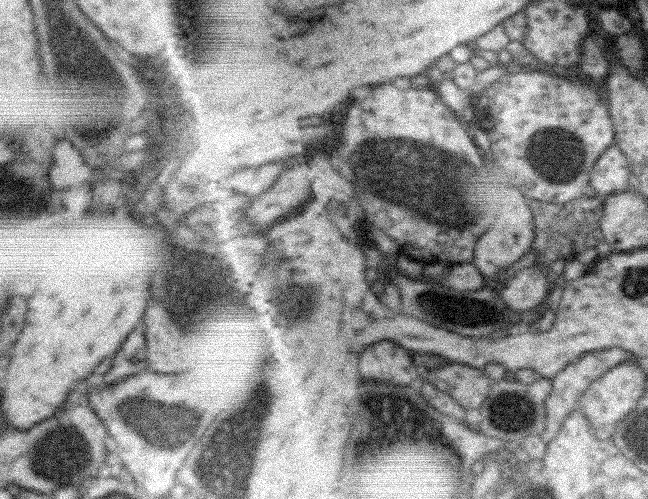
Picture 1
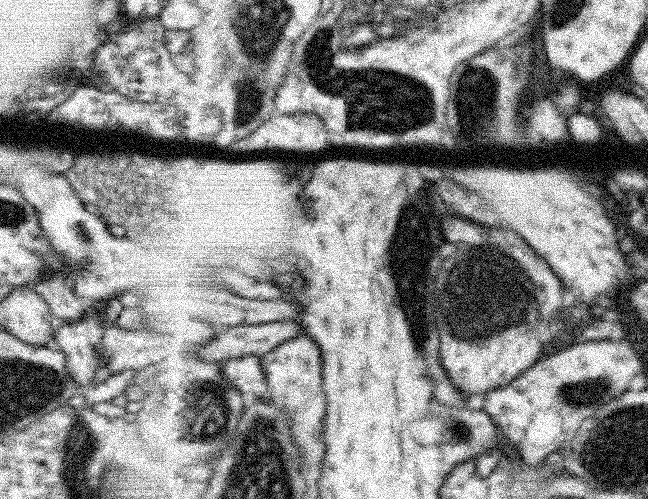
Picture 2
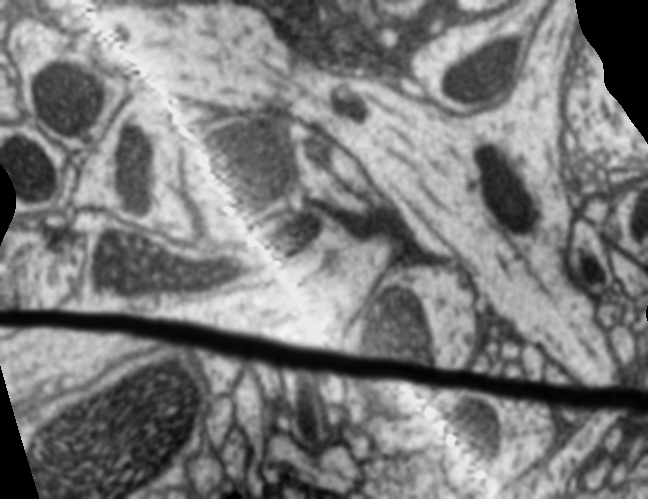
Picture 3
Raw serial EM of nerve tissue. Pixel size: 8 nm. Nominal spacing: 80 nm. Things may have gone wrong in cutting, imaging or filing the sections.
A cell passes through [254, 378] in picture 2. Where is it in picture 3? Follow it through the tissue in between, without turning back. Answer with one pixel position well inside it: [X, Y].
[221, 417]

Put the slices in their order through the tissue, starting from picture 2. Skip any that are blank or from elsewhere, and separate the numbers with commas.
2, 3, 1

